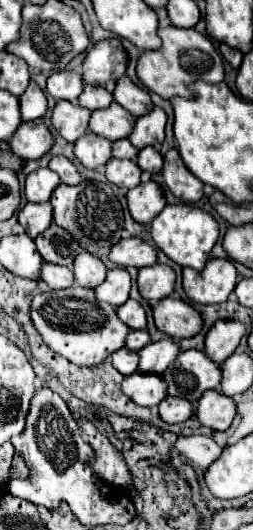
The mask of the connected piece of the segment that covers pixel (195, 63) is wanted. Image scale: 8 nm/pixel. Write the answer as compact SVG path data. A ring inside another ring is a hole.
M174 25L158 29L158 35L162 39L162 47L156 51L140 53L136 65L136 75L142 81L142 85L148 87L148 91L158 93L162 99L170 99L174 95L192 97L192 93L188 91L190 83L198 79L206 83L220 83L224 79L222 57L208 37L200 35L194 29L178 29Z

